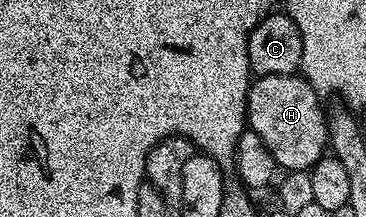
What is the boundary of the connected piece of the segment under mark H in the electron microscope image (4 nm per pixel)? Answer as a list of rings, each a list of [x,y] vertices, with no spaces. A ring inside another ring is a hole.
[[[298,73],[265,76],[252,81],[251,91],[247,93],[247,126],[257,132],[265,148],[273,152],[276,167],[287,172],[310,171],[324,157],[329,146],[328,115],[323,114],[323,106],[319,102],[322,102],[321,96]]]

